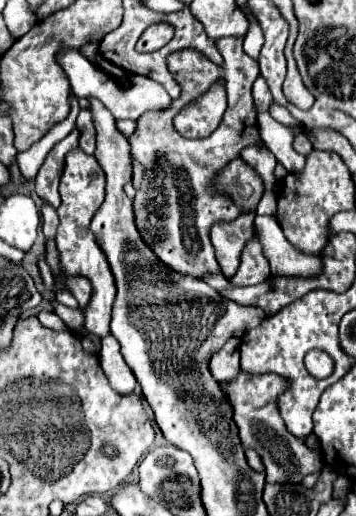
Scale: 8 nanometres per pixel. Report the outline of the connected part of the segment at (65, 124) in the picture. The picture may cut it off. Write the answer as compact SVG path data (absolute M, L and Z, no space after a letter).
M71 96L71 104L73 104L73 106L71 106L71 114L67 116L67 120L63 120L61 124L57 124L49 134L45 134L45 136L43 136L39 142L35 142L29 150L17 154L17 166L19 166L19 172L21 172L23 178L35 180L35 176L37 176L37 172L39 172L39 168L41 168L45 156L51 152L51 148L53 148L59 140L63 140L63 138L75 128L75 118L77 118L77 114L79 114L81 108L79 108L75 96Z

